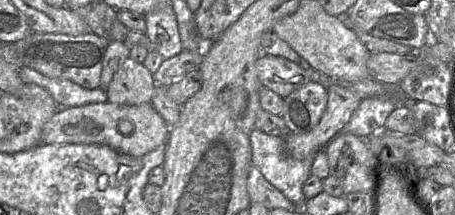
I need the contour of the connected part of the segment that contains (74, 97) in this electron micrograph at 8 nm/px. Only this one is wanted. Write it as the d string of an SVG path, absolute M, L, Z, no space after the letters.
M26 66L19 69L19 74L25 84L37 84L45 88L58 106L63 108L108 101L107 91L100 87L87 89L70 80L47 77Z

